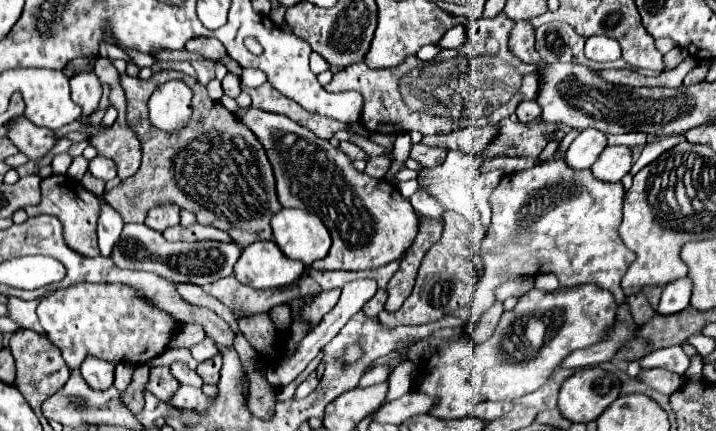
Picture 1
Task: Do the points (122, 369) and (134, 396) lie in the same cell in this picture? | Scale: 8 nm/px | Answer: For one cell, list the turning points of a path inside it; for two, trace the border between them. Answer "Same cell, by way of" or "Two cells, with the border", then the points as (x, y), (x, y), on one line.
Two cells, with the border (123, 393), (128, 389), (128, 386), (130, 385), (132, 379), (132, 374), (134, 373), (134, 370), (137, 368), (137, 366)

